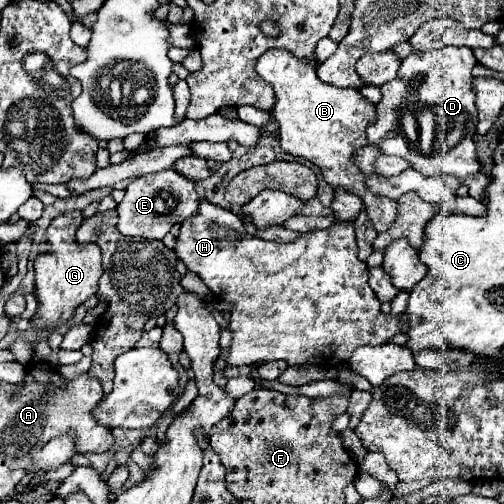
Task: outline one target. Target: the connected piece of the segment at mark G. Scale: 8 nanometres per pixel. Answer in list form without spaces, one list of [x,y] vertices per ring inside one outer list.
[[[82,212],[58,216],[48,228],[48,244],[54,248],[54,252],[40,254],[34,262],[34,272],[36,272],[34,288],[36,288],[38,308],[32,320],[38,330],[44,330],[48,326],[58,326],[60,322],[68,322],[76,312],[76,308],[98,292],[98,280],[102,276],[102,254],[98,246],[94,244],[80,246],[74,240],[82,220],[84,220]]]

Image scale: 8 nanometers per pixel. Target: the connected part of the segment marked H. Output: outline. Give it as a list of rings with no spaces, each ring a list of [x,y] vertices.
[[[202,200],[198,214],[182,222],[174,252],[216,296],[234,304],[230,318],[232,346],[226,358],[228,366],[260,364],[268,360],[286,360],[290,366],[340,366],[348,362],[356,346],[378,346],[394,334],[408,330],[406,314],[392,316],[380,312],[380,302],[368,284],[368,266],[356,256],[352,224],[338,222],[326,230],[300,234],[292,244],[276,244],[250,236],[240,216]]]

